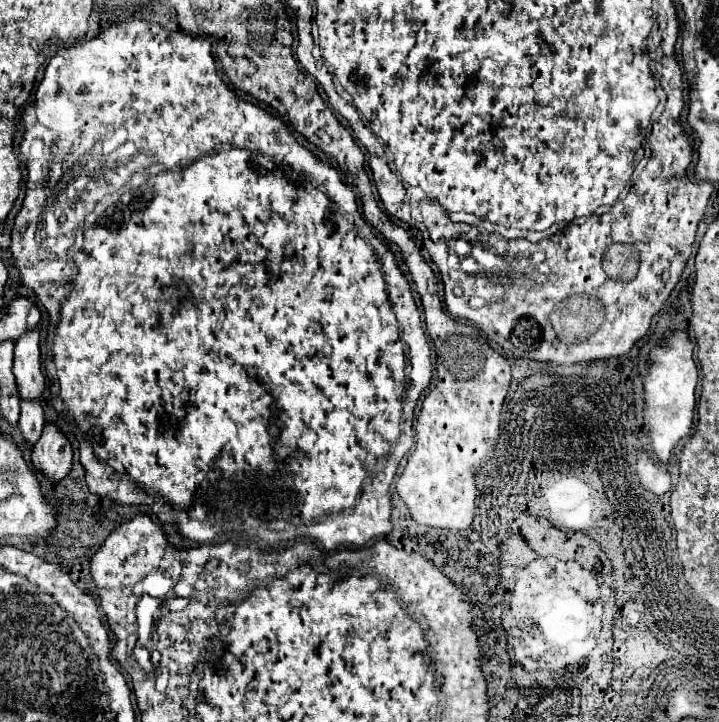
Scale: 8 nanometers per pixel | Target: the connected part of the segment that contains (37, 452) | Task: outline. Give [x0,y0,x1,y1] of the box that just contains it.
[31,424,73,484]

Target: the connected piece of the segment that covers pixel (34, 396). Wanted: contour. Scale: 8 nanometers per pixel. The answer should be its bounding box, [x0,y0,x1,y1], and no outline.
[13,330,45,402]

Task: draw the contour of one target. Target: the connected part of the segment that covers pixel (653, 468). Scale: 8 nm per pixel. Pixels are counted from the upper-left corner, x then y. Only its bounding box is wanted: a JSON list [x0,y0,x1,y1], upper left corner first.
[637,452,671,496]

